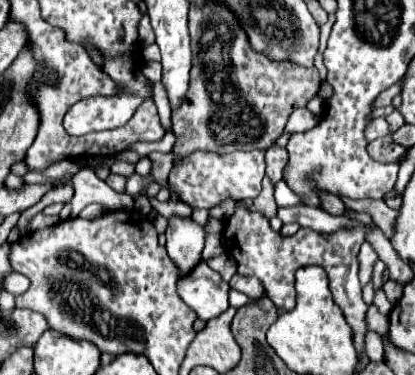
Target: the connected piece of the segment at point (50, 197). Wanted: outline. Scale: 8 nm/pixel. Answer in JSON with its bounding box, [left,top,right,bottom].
[17,184,74,236]

